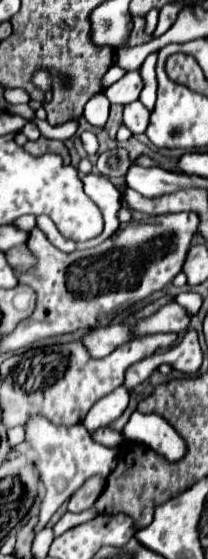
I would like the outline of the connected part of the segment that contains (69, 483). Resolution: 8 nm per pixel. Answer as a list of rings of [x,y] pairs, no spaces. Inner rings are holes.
[[[30,417],[24,427],[24,443],[34,451],[34,467],[38,471],[40,481],[44,483],[44,499],[42,505],[62,505],[88,477],[96,473],[110,473],[116,465],[116,449],[102,447],[92,441],[84,425],[54,425],[46,421],[46,417]]]

